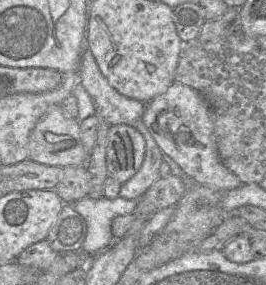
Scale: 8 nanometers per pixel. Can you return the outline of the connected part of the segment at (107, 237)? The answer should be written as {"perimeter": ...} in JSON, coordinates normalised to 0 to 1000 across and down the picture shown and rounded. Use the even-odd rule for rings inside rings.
{"perimeter":[[[451,688],[432,698],[320,691],[278,712],[244,716],[274,723],[323,775],[327,821],[308,884],[346,909],[429,849],[417,814],[421,772],[440,758],[500,751],[515,702],[481,702]]]}

